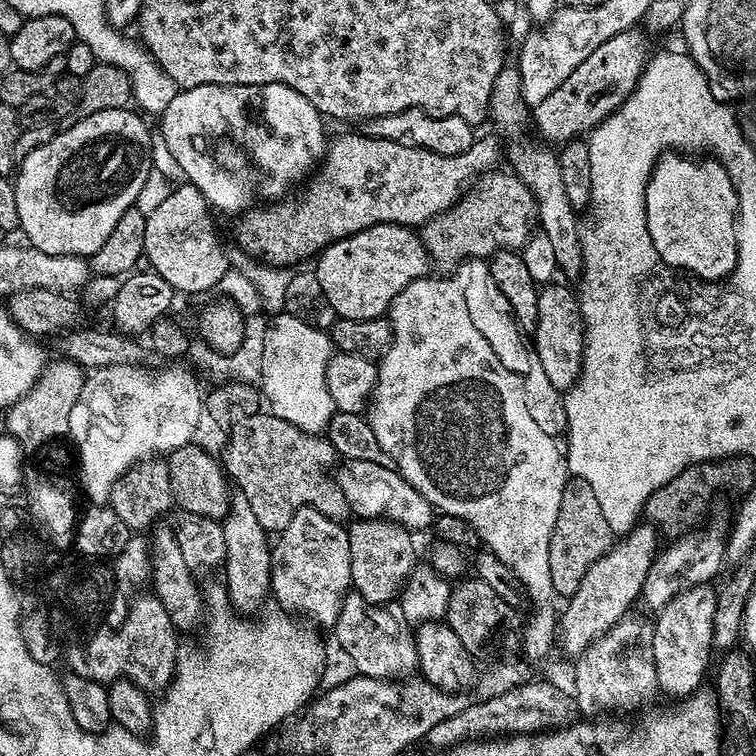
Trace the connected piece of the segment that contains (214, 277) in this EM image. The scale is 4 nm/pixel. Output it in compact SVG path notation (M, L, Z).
M184 182L173 187L168 198L147 217L143 257L177 293L213 291L230 269L225 245L218 238L211 215L211 205L202 192L193 184Z

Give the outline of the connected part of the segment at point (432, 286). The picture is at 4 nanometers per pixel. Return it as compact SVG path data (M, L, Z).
M469 260L460 265L455 272L445 275L443 278L436 278L440 280L432 280L431 275L424 276L421 280L415 280L406 286L406 290L402 290L402 294L398 294L398 298L394 298L394 302L388 307L386 318L392 323L392 345L386 350L386 354L381 356L378 361L378 367L376 370L376 385L372 391L372 399L366 409L366 419L368 425L374 430L374 438L378 438L378 446L382 446L382 450L386 450L389 461L394 465L397 472L399 472L402 478L406 478L406 482L410 482L410 486L414 486L414 490L418 490L418 494L422 494L422 498L426 498L430 501L433 509L439 510L445 516L461 516L466 522L470 522L474 526L474 530L478 530L480 535L481 545L485 549L490 550L495 554L498 559L506 565L507 568L524 586L525 597L531 602L532 610L528 616L526 626L524 628L524 636L522 638L522 648L524 650L523 657L529 662L535 665L544 661L552 652L552 648L556 646L558 638L558 608L556 610L556 604L554 600L557 599L557 593L552 584L552 574L550 574L550 563L548 559L548 549L550 549L550 536L554 531L554 522L558 522L558 506L562 506L562 490L568 484L570 479L570 473L568 471L568 419L566 418L566 410L564 409L564 401L562 399L562 393L557 388L550 386L550 378L546 378L546 374L542 371L542 362L538 362L533 345L528 344L526 341L525 333L520 331L518 325L516 325L516 319L512 317L512 311L510 310L510 302L506 302L506 294L502 294L502 290L498 290L498 286L494 282L494 278L490 274L487 263L482 260Z

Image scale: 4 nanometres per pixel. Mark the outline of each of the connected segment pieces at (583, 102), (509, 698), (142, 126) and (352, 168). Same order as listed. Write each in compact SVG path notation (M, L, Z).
M639 27L614 34L614 38L606 38L606 42L602 42L586 62L581 62L574 74L554 90L554 94L542 98L542 102L531 109L530 120L540 131L539 139L552 146L563 146L587 137L610 113L618 110L618 106L622 106L622 102L636 89L636 83L650 59L647 38Z
M529 680L514 690L496 695L492 699L478 700L469 703L456 715L434 726L426 738L436 748L447 750L455 744L467 743L470 740L498 738L509 735L537 735L551 730L567 728L580 716L577 700L572 695L544 680Z
M131 107L98 110L98 114L80 116L77 124L69 123L65 132L64 129L57 131L56 136L46 142L46 146L38 146L38 150L26 154L26 158L19 161L14 176L19 231L24 232L28 239L25 241L31 247L42 250L42 254L91 258L106 243L114 226L118 226L118 218L122 218L122 214L126 214L126 210L137 203L139 192L153 170L153 133L143 119L147 120Z
M340 136L333 144L331 141L327 145L322 167L307 181L308 189L296 201L286 198L267 206L253 206L237 219L240 221L236 224L234 244L254 259L274 267L300 266L304 264L303 260L311 261L329 244L358 234L370 226L404 224L410 229L422 226L427 220L433 220L451 208L473 182L484 173L493 171L499 165L496 164L499 160L500 144L492 136L473 139L470 150L453 156L434 154L425 148L415 148L375 136Z

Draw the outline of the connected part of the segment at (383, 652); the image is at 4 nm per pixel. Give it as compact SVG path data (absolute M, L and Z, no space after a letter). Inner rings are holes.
M357 594L345 595L334 633L337 646L352 659L355 671L361 676L390 670L390 658L417 658L415 635L410 631L398 606L371 604Z

